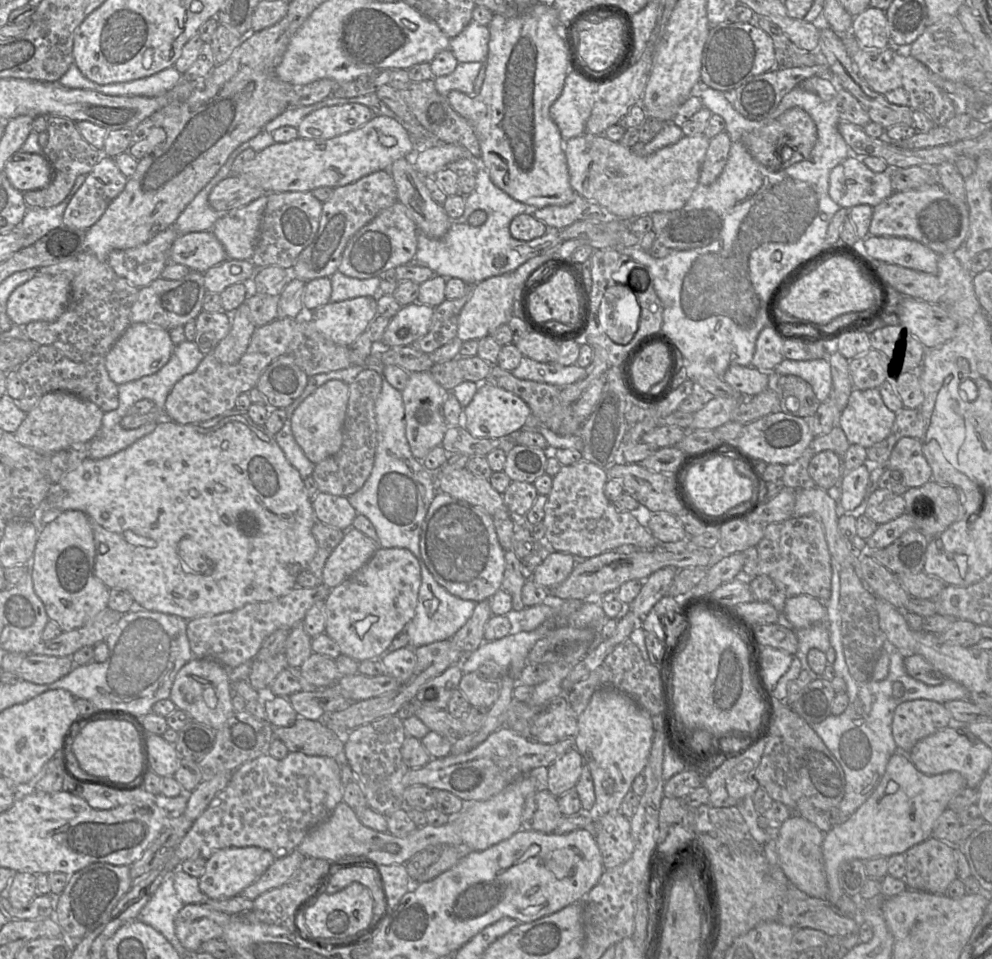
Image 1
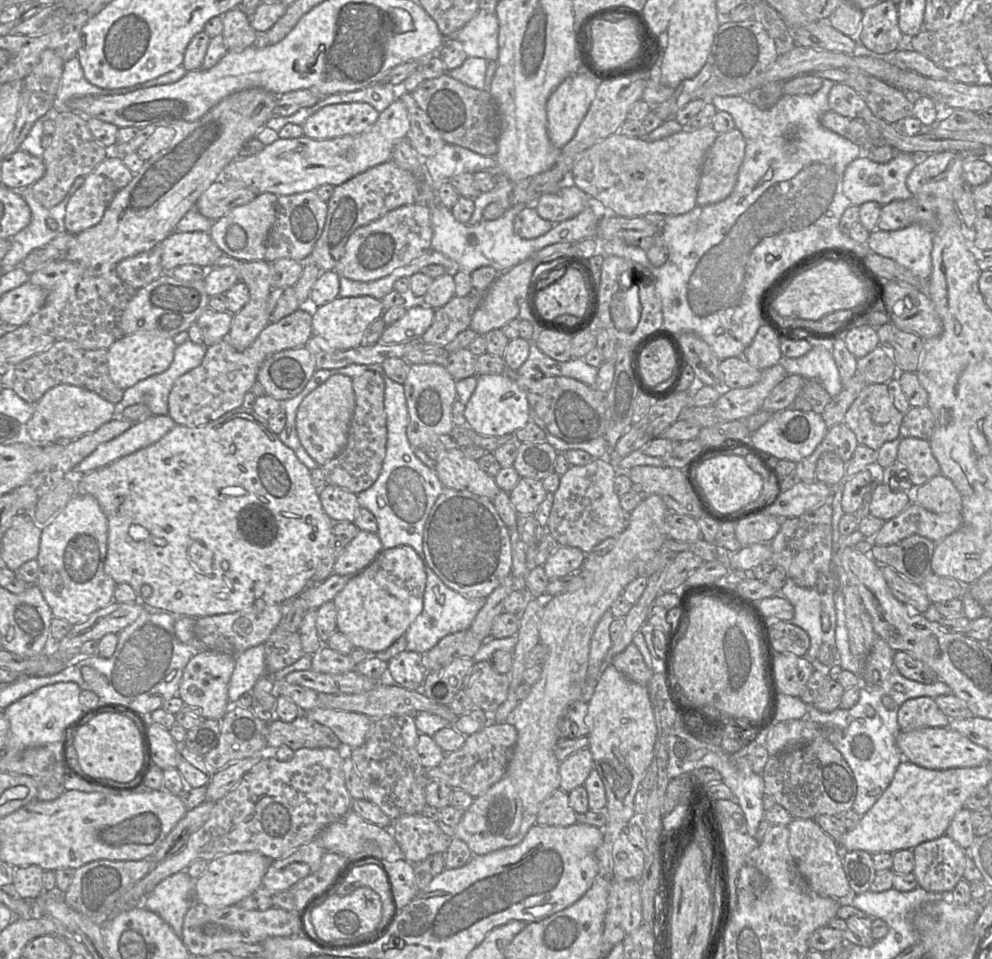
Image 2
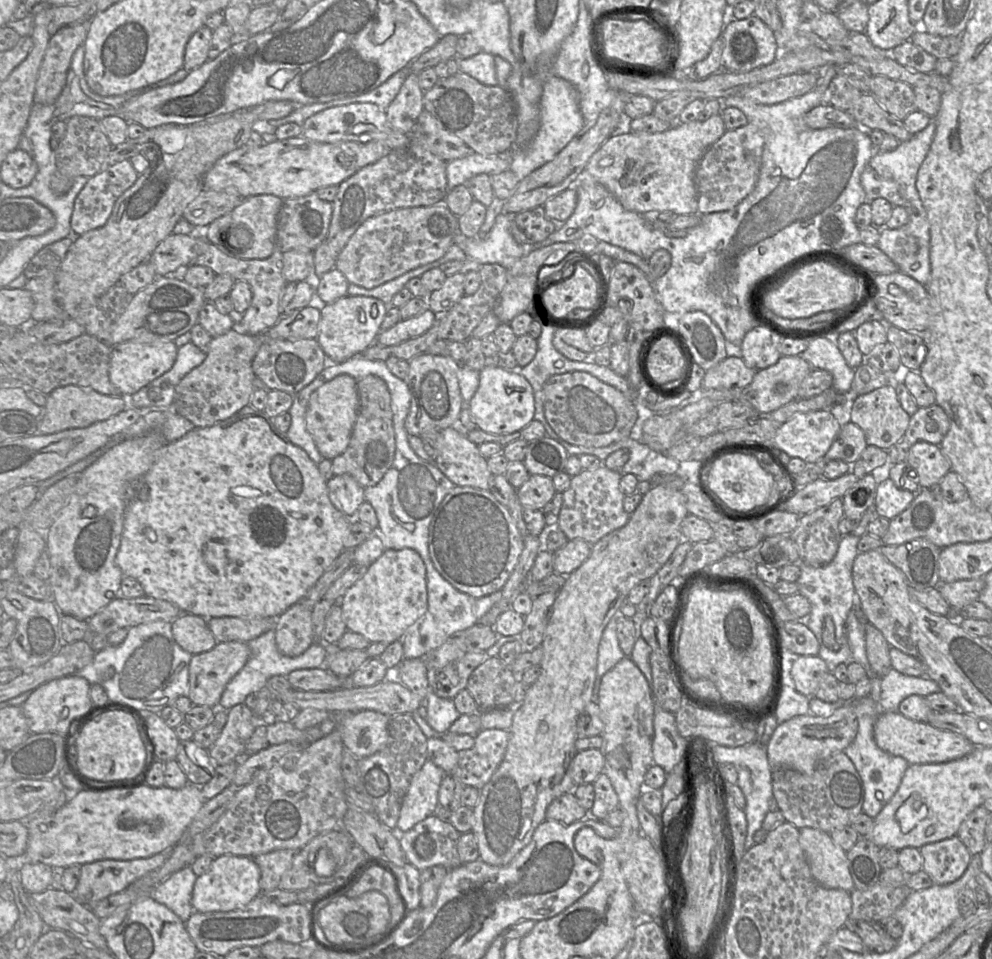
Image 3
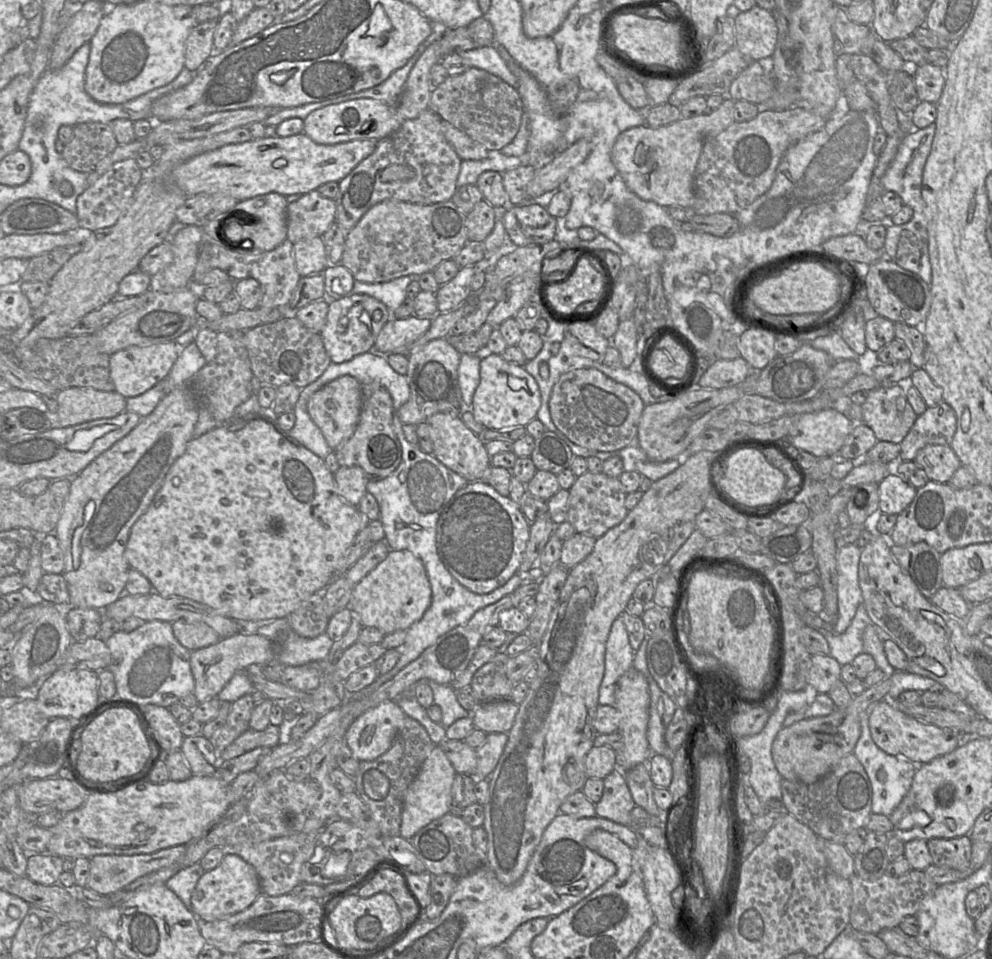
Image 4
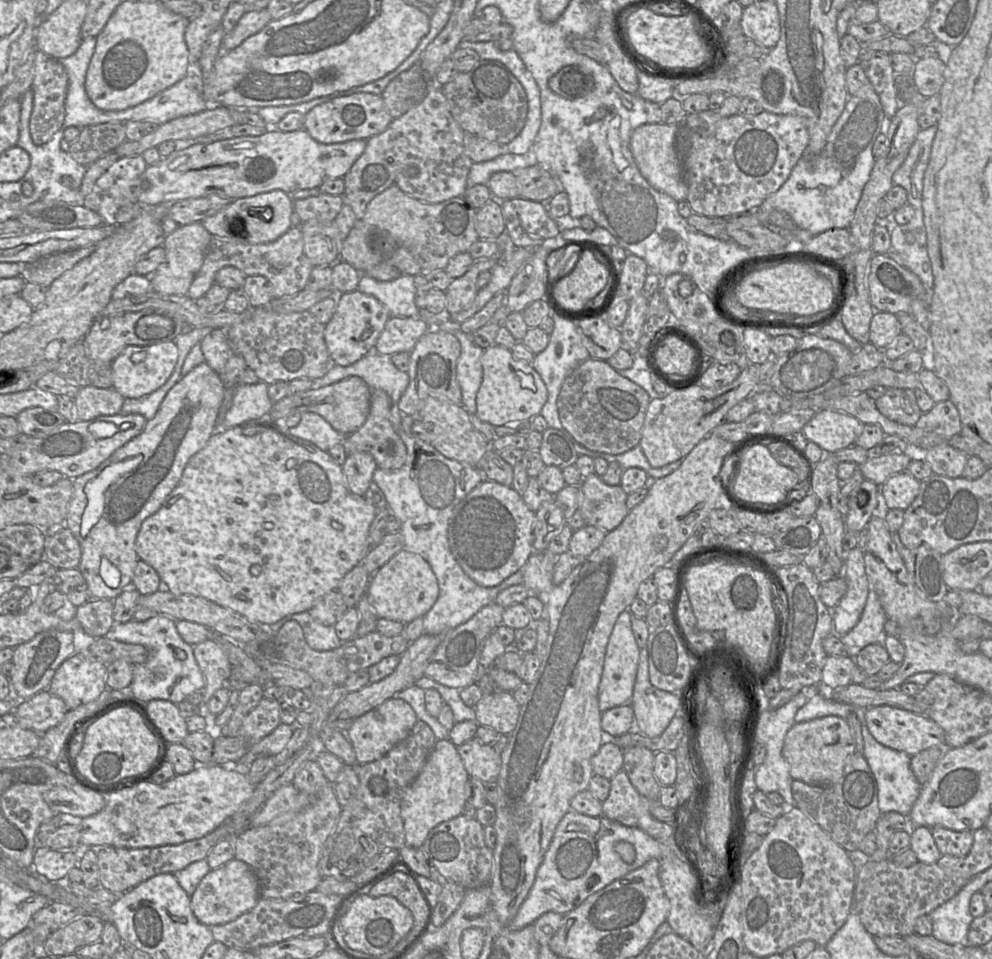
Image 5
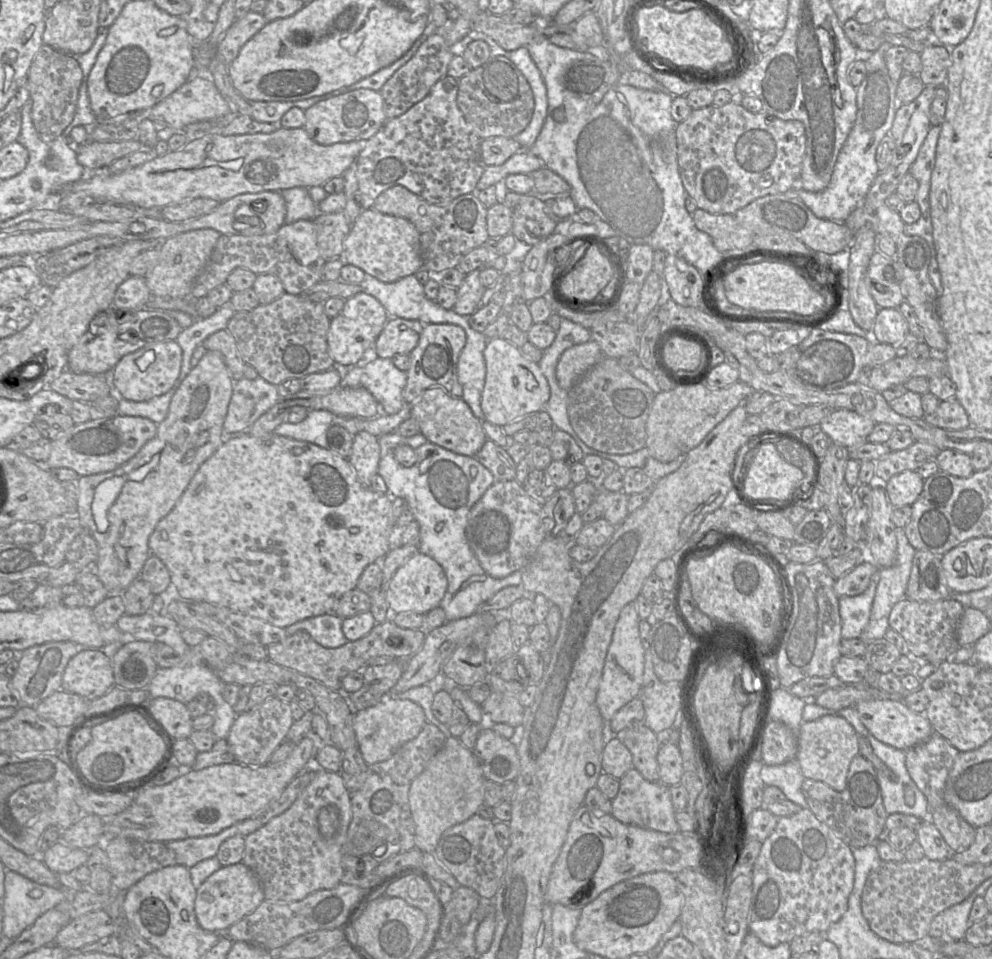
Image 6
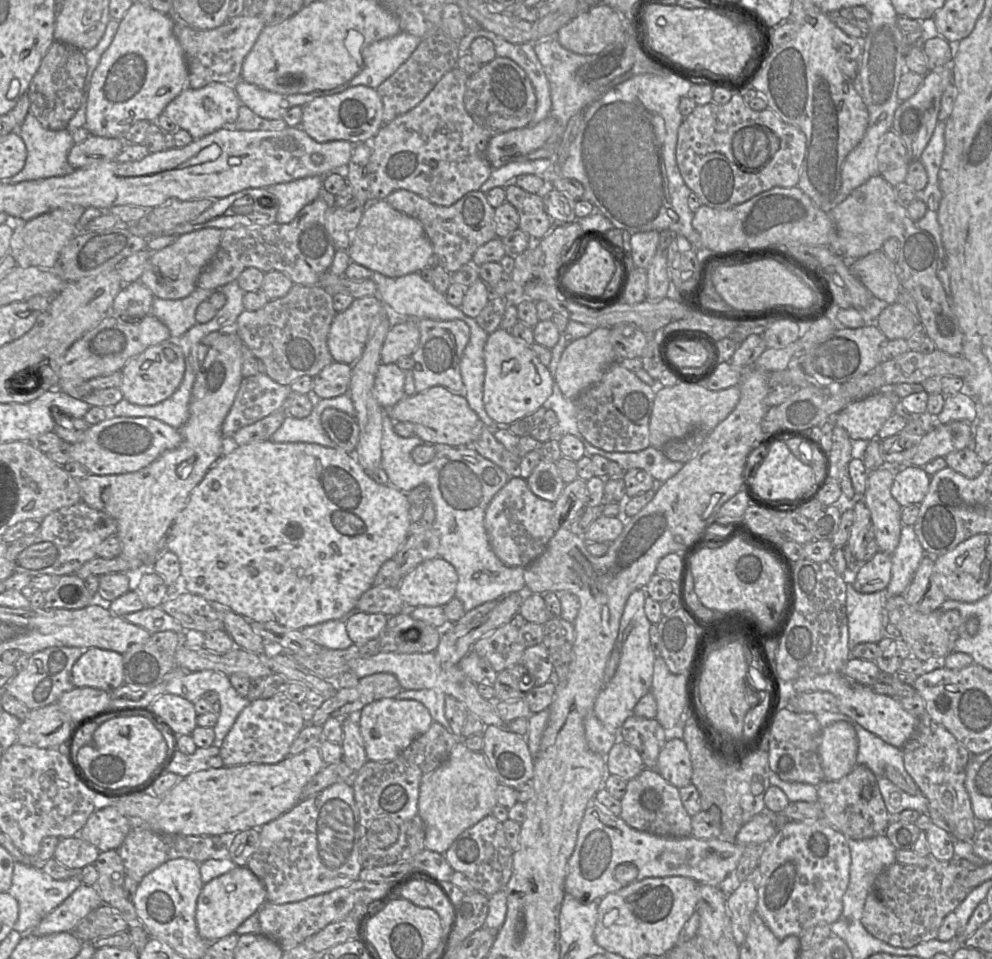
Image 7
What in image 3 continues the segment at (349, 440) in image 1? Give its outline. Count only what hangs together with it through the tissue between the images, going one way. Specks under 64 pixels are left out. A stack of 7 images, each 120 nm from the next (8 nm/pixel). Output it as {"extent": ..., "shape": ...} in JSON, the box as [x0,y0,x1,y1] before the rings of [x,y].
{"extent":[332,375,395,487],"shape":[[[368,375],[357,381],[359,410],[347,449],[332,459],[334,476],[349,474],[362,487],[375,486],[392,466],[395,450],[395,432],[391,396],[386,382]]]}

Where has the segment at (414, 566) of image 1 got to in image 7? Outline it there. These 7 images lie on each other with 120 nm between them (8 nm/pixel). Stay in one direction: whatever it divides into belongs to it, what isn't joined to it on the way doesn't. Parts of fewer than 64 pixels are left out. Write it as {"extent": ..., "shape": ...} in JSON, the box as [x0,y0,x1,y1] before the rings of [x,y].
{"extent":[398,557,458,609],"shape":[[[442,557],[426,560],[401,580],[398,590],[408,609],[446,605],[456,593],[458,574]]]}

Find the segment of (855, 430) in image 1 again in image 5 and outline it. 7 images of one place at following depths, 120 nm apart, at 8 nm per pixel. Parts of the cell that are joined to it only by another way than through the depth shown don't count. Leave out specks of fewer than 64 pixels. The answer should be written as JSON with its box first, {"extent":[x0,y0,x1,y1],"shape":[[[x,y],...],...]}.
{"extent":[875,388,923,426],"shape":[[[887,388],[885,394],[875,400],[875,405],[889,420],[907,426],[914,426],[923,413],[912,389]]]}

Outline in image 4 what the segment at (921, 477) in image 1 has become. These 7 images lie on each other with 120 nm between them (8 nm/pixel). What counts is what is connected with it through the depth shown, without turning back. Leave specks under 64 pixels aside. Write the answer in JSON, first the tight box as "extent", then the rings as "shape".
{"extent":[913,445,962,483],"shape":[[[927,445],[920,449],[913,460],[922,468],[930,481],[948,483],[955,471],[962,465],[949,445]]]}

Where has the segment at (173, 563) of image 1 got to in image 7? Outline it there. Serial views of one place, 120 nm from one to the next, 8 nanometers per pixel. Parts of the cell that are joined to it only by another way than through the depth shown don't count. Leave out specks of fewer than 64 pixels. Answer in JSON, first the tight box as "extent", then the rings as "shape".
{"extent":[165,439,410,630],"shape":[[[270,439],[236,447],[208,470],[192,491],[186,507],[173,522],[166,538],[165,550],[177,555],[181,575],[188,592],[207,601],[221,603],[249,621],[275,622],[289,629],[301,630],[333,619],[345,619],[355,611],[360,596],[372,587],[382,564],[394,557],[410,534],[410,503],[407,494],[392,485],[376,483],[358,463],[354,453],[341,448],[328,448],[315,443],[275,443]]]}

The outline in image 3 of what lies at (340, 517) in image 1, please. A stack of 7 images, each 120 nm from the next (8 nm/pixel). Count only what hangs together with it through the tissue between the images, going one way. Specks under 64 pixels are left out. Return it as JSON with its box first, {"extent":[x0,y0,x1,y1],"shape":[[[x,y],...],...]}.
{"extent":[327,474,365,518],"shape":[[[349,474],[333,476],[327,482],[327,487],[334,507],[347,517],[355,518],[359,506],[365,501],[365,488]]]}

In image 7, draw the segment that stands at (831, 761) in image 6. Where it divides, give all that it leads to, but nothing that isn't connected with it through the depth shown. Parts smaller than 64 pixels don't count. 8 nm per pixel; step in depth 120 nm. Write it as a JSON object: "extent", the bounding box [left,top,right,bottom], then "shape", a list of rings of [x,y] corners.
{"extent":[819,721,858,781],"shape":[[[838,721],[823,728],[819,756],[826,781],[837,781],[857,765],[858,739],[853,726]]]}

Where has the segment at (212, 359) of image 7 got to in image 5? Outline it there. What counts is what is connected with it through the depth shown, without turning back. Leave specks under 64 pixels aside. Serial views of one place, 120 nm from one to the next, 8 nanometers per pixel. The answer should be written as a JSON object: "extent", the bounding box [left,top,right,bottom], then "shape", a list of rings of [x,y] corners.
{"extent":[64,362,225,600],"shape":[[[206,362],[199,364],[170,389],[156,415],[147,420],[138,436],[117,449],[96,469],[73,479],[73,493],[64,525],[80,543],[81,561],[78,569],[87,582],[91,599],[114,600],[131,586],[139,560],[135,542],[141,525],[159,510],[179,483],[191,457],[204,448],[217,430],[218,412],[225,391],[219,374]]]}

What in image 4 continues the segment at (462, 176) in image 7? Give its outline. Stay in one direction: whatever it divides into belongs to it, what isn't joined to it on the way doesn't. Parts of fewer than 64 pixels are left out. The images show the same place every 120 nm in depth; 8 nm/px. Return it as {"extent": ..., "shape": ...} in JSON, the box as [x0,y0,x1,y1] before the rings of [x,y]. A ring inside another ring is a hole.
{"extent":[335,108,461,235],"shape":[[[428,108],[418,117],[402,121],[393,133],[377,140],[373,153],[338,182],[335,222],[347,235],[373,205],[383,200],[395,199],[417,204],[448,201],[457,189],[461,162],[442,132],[442,118]],[[394,164],[412,167],[415,176],[408,180],[382,182],[382,171]]]}

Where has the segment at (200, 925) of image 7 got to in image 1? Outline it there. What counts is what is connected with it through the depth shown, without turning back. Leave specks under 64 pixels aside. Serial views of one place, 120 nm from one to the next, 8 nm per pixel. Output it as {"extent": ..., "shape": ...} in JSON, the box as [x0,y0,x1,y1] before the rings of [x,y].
{"extent":[199,846,275,899],"shape":[[[258,846],[230,847],[217,850],[206,861],[204,873],[199,877],[199,888],[210,899],[228,899],[240,895],[253,884],[273,863],[275,857]]]}

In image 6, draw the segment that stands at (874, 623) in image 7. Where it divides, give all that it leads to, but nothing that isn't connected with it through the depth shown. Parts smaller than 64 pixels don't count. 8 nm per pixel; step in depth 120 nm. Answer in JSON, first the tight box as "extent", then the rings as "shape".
{"extent":[839,573,878,639],"shape":[[[878,573],[874,575],[867,589],[856,596],[839,598],[842,639],[859,638],[867,625],[878,585]]]}

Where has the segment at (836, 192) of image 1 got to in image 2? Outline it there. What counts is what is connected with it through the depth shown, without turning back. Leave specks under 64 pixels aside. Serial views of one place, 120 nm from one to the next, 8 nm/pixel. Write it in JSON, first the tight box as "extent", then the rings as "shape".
{"extent":[843,152,919,206],"shape":[[[898,152],[887,163],[877,163],[865,154],[852,161],[846,168],[843,177],[843,193],[852,205],[860,206],[866,202],[877,202],[886,205],[895,200],[906,200],[913,195],[906,185],[906,179],[918,163],[919,156]]]}

